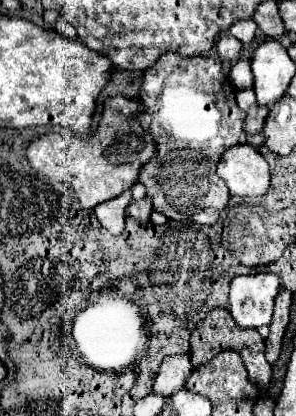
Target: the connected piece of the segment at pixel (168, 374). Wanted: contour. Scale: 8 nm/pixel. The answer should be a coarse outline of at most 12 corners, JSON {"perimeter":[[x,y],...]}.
{"perimeter":[[189,354],[167,356],[153,380],[151,394],[179,392],[193,366]]}

